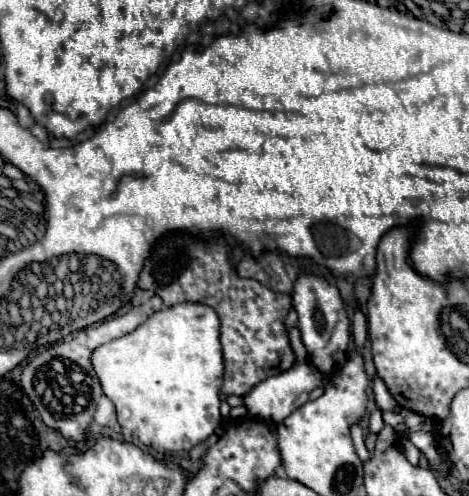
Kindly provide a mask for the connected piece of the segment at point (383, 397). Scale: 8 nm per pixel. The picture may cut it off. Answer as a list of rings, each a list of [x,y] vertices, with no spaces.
[[[375,378],[373,394],[375,394],[375,404],[377,404],[379,410],[383,410],[383,412],[395,412],[397,410],[397,402],[391,398],[391,394],[387,392],[381,378]]]

